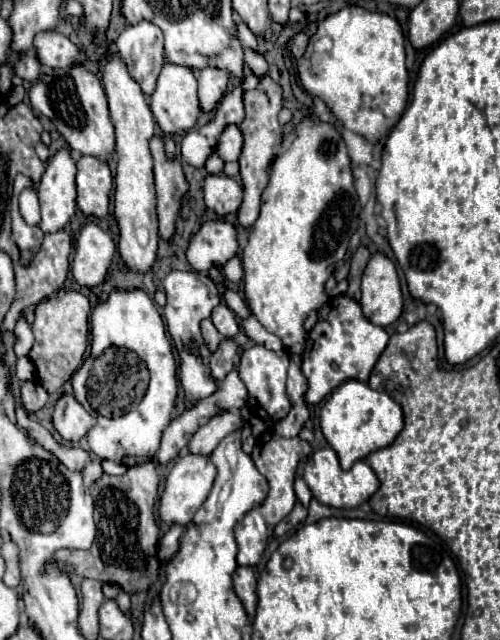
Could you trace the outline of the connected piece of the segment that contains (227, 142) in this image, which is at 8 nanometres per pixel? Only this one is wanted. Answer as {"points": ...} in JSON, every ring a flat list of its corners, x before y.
{"points":[[229,126,217,146,217,154,227,162,227,160,237,160,243,148,243,134,237,126]]}

